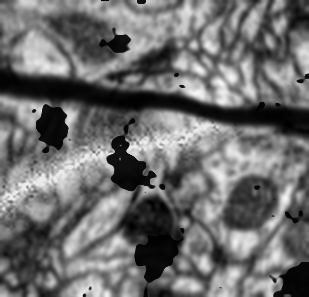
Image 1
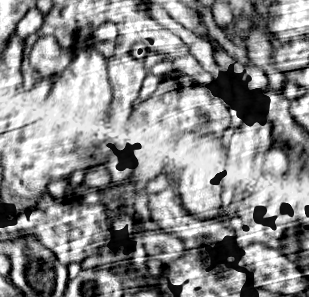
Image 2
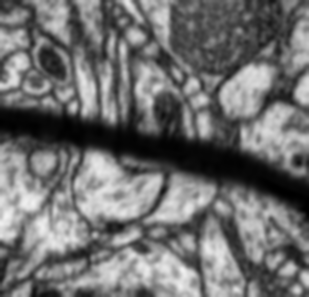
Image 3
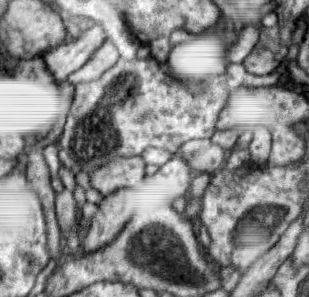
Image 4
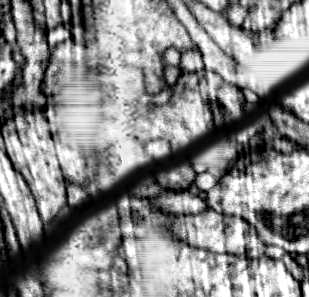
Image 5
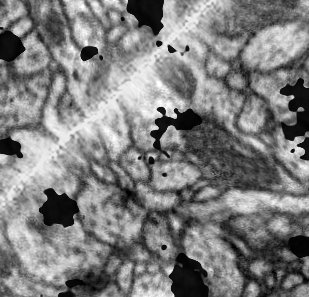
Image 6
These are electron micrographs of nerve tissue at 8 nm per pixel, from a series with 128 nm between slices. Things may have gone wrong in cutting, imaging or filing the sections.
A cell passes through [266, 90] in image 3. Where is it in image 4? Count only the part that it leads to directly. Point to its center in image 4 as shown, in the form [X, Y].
[27, 29]

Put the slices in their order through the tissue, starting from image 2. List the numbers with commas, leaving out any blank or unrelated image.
2, 5, 4, 1, 6, 3

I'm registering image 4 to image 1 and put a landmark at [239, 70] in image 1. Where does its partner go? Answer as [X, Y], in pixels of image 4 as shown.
[236, 56]

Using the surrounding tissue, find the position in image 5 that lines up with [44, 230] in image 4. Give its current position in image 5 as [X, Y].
[251, 193]

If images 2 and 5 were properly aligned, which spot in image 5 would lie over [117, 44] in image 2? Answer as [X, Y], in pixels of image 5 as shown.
[135, 58]

